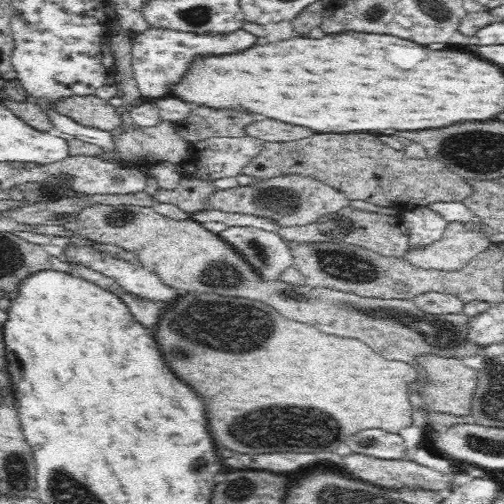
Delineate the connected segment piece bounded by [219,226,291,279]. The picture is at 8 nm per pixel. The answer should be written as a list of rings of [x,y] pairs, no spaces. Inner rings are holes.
[[[240,226],[228,227],[219,236],[264,277],[278,279],[280,272],[291,265],[288,247],[277,232]]]

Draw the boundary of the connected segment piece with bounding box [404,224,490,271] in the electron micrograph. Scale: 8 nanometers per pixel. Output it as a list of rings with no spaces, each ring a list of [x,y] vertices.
[[[450,224],[439,242],[422,250],[409,251],[404,258],[425,269],[457,271],[489,244],[480,233],[462,228],[459,224]]]

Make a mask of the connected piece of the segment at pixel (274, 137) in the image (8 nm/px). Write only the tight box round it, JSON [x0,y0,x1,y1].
[246,120,314,142]

